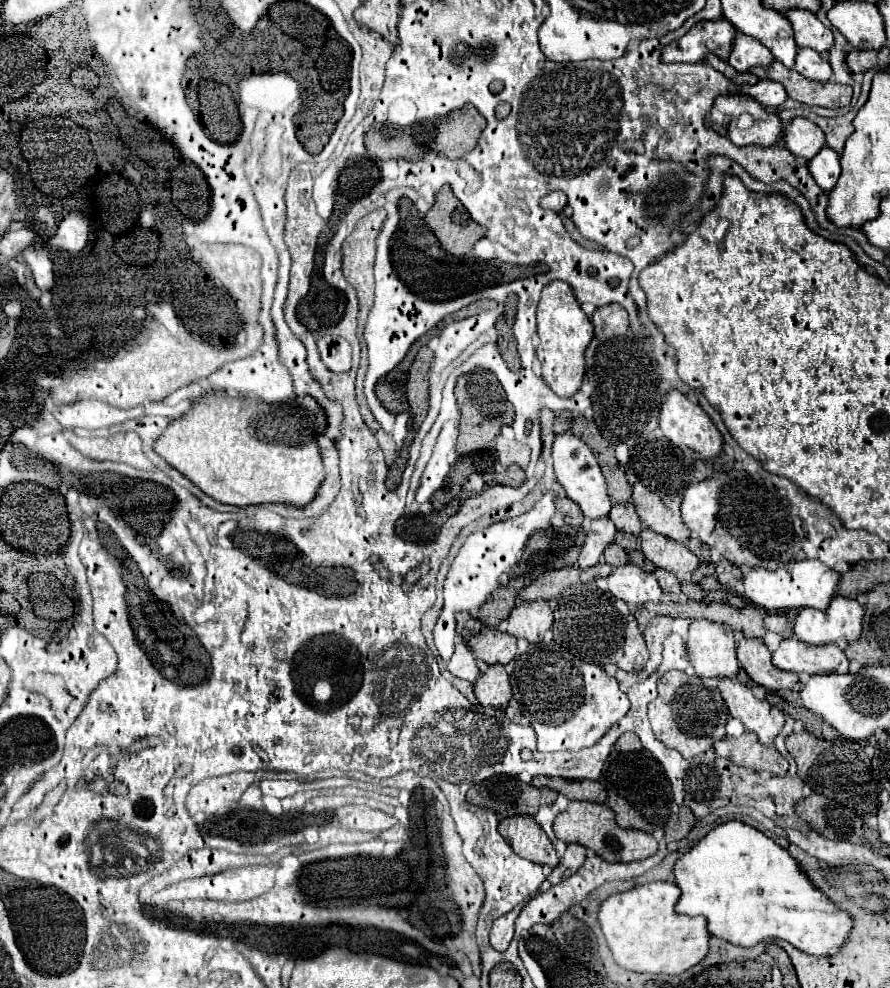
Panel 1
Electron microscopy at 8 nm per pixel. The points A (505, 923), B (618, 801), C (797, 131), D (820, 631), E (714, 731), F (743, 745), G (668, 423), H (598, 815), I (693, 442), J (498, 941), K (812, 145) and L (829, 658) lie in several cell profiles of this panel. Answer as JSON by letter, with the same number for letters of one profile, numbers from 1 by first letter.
{"A":1,"B":2,"C":3,"D":4,"E":5,"F":6,"G":7,"H":8,"I":7,"J":1,"K":3,"L":9}

